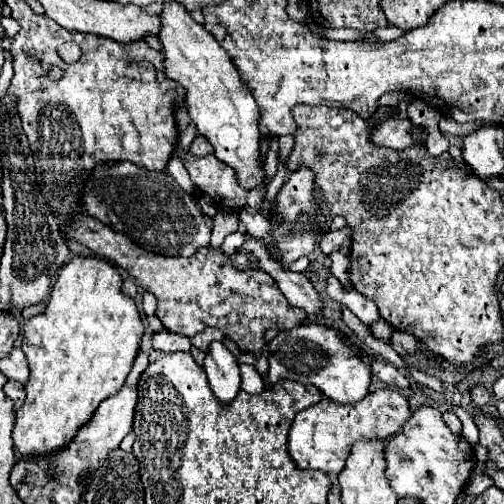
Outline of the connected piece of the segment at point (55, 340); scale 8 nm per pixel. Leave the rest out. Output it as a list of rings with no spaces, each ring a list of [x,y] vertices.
[[[76,255],[58,273],[46,311],[24,325],[22,351],[26,353],[30,379],[26,381],[26,401],[18,409],[14,425],[14,447],[20,455],[42,455],[70,443],[78,429],[92,417],[96,407],[124,385],[134,355],[138,355],[144,335],[144,323],[132,297],[122,293],[118,267],[96,255]]]

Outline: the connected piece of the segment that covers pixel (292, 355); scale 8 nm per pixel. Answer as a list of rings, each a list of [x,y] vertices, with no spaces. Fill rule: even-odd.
[[[304,323],[302,327],[294,327],[288,331],[280,331],[270,341],[268,351],[270,371],[268,385],[274,385],[278,379],[292,379],[304,385],[316,385],[328,399],[336,403],[356,403],[370,393],[372,369],[362,361],[360,351],[352,347],[346,335],[328,325],[320,323]]]

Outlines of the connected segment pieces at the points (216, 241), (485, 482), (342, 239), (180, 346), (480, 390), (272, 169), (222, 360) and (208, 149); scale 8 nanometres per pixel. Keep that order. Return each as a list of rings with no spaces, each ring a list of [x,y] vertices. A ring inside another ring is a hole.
[[[219,208],[214,215],[214,229],[212,229],[210,245],[221,247],[226,235],[238,230],[239,215],[236,210]]]
[[[482,477],[482,479],[470,479],[470,485],[468,485],[468,493],[472,495],[480,495],[484,489],[488,489],[492,483],[490,477]]]
[[[344,227],[344,229],[340,229],[340,231],[328,231],[328,233],[324,233],[322,237],[320,237],[320,249],[322,249],[322,253],[324,255],[330,255],[334,249],[338,249],[338,247],[348,247],[350,245],[350,235],[352,235],[352,231],[348,229],[348,227]]]
[[[162,331],[162,333],[154,333],[152,345],[158,351],[174,353],[174,351],[188,351],[192,343],[190,343],[190,337],[178,337],[178,335],[170,333],[170,331]]]
[[[484,385],[472,387],[470,395],[472,395],[472,403],[476,403],[476,405],[486,405],[490,401],[490,393],[488,393],[488,389]]]
[[[270,139],[270,149],[266,153],[266,165],[264,165],[264,173],[270,179],[274,179],[278,171],[278,139]]]
[[[212,341],[210,349],[206,351],[204,359],[204,371],[208,375],[210,389],[218,397],[218,401],[228,403],[236,397],[240,389],[240,371],[236,357],[220,343]]]
[[[196,137],[194,141],[192,141],[192,145],[190,145],[190,153],[192,155],[196,155],[196,157],[204,157],[204,155],[210,155],[212,153],[212,145],[204,139],[204,137]]]

